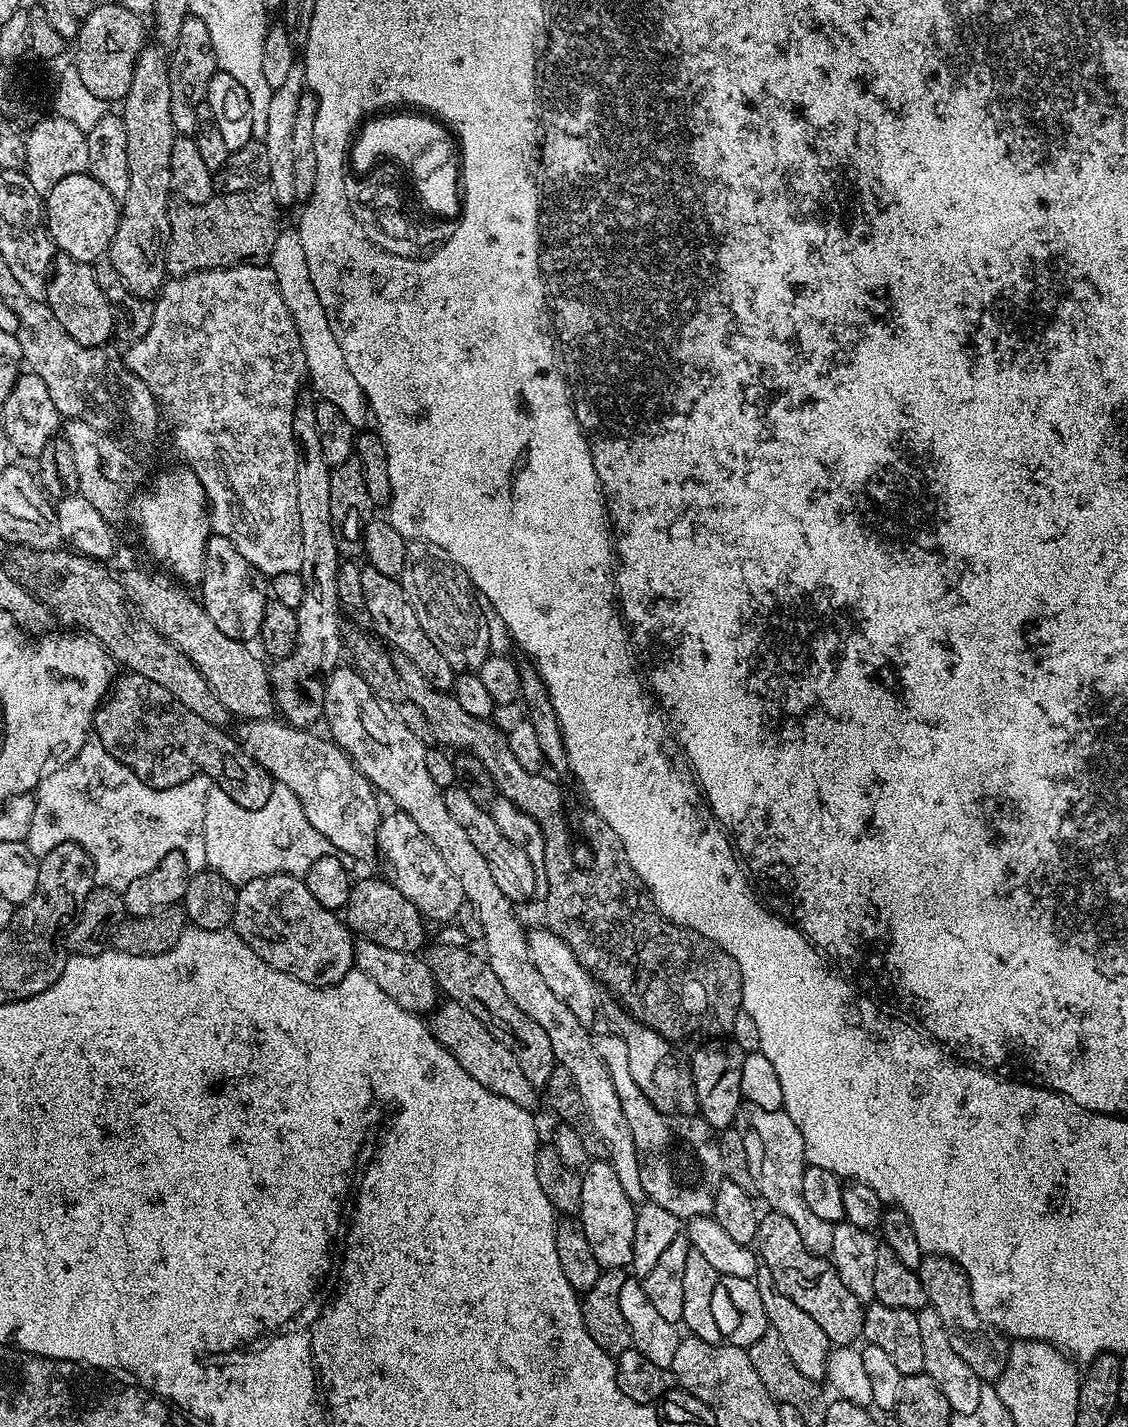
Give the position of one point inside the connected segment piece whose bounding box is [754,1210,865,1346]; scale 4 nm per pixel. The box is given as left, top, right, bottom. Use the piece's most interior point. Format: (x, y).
(811, 1282)

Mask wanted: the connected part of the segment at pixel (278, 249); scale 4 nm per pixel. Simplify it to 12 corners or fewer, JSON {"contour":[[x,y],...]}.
{"contour":[[297,229],[268,259],[302,342],[311,389],[370,420],[364,391],[334,339]]}

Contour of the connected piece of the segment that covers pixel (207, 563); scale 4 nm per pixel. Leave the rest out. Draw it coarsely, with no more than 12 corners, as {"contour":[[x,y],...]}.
{"contour":[[209,536],[198,596],[226,638],[259,637],[266,580]]}

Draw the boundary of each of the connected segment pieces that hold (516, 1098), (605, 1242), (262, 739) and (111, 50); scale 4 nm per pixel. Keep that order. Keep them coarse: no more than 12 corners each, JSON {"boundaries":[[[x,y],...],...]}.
{"boundaries":[[[466,1006],[431,1013],[436,1041],[474,1082],[529,1110],[538,1089]],[[607,1159],[583,1169],[578,1219],[602,1270],[627,1269],[637,1205]],[[244,720],[240,745],[337,853],[377,855],[378,793],[331,739]],[[100,4],[80,20],[74,67],[123,101],[146,47],[143,15]]]}

